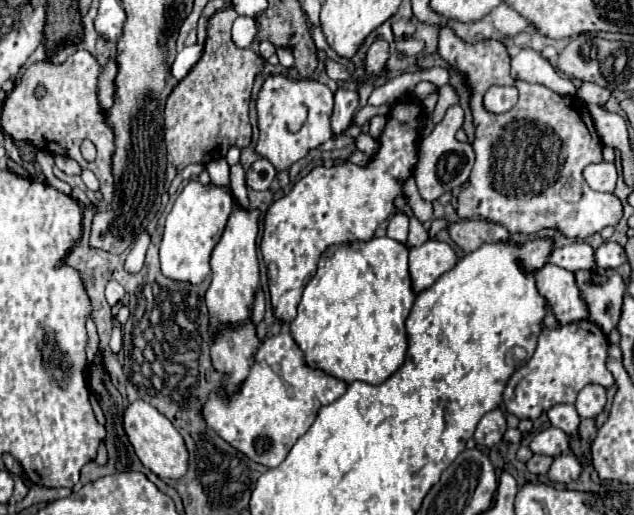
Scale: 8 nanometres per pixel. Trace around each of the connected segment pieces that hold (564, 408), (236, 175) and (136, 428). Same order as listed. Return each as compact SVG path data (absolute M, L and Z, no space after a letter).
M569 404L553 406L553 408L547 412L547 416L549 416L551 424L553 424L555 428L561 428L563 432L567 432L567 436L577 434L581 418L579 418L579 414L577 414L577 410L575 410L573 406L569 406Z
M241 162L231 166L231 188L233 188L239 204L247 208L249 206L249 198L247 198L247 186L245 186L245 170L243 170Z
M137 400L125 410L123 428L141 464L147 466L153 474L157 474L159 478L171 478L171 480L179 480L181 476L185 476L189 468L189 452L185 448L183 436L173 428L173 424L159 410L155 410L151 404L143 400Z

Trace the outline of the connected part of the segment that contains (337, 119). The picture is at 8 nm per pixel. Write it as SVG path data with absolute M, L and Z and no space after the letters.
M337 90L335 92L335 110L333 110L333 118L331 118L333 136L339 136L349 128L351 118L357 108L357 100L359 100L357 92L351 92L351 90Z

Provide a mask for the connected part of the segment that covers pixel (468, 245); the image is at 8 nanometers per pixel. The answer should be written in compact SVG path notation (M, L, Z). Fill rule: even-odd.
M463 220L463 222L451 224L447 230L449 230L451 240L467 254L485 242L509 242L511 240L511 234L507 228L493 224L489 220Z

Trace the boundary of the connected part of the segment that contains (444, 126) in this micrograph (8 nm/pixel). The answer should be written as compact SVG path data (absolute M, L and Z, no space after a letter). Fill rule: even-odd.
M453 104L445 112L445 118L435 126L431 136L427 136L419 146L419 164L415 166L415 178L417 178L419 194L425 202L433 202L441 194L463 186L469 178L475 154L471 144L455 140L455 132L459 130L461 124L463 124L463 110L459 104Z

